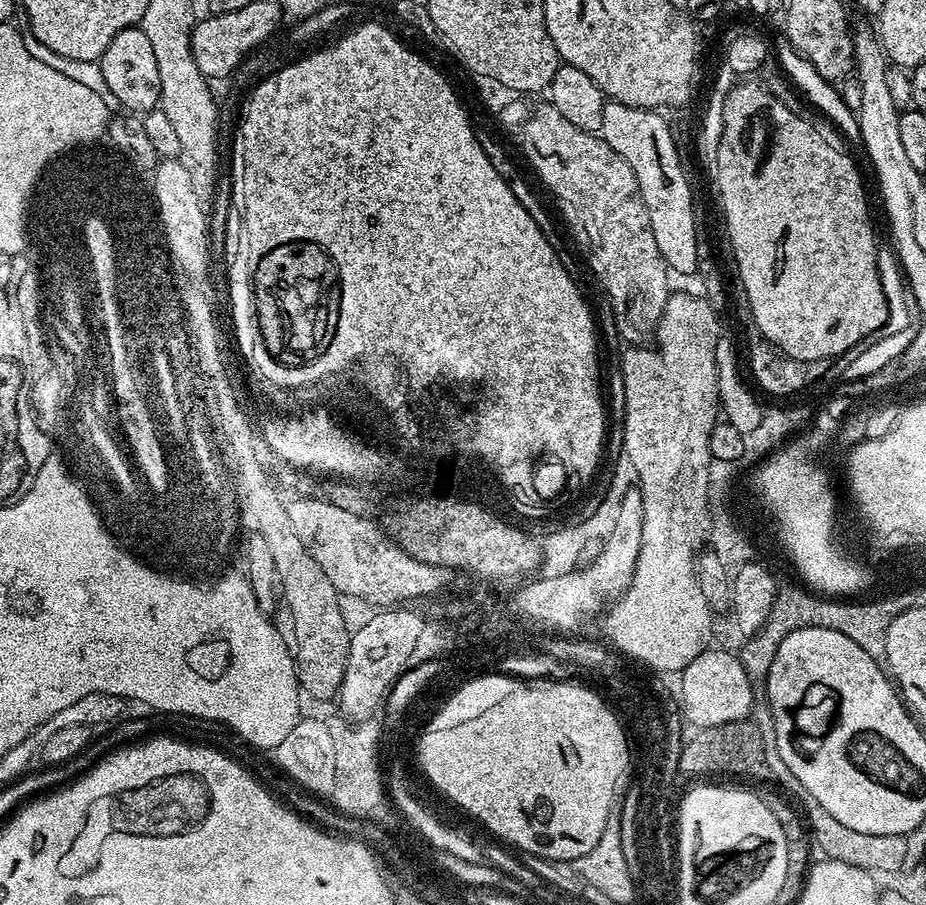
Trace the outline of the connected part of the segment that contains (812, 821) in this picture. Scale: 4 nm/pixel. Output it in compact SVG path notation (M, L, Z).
M753 703L750 720L755 724L764 724L764 737L762 739L763 744L768 744L767 764L772 764L771 775L776 772L771 779L785 793L792 788L792 791L787 795L794 798L795 803L802 809L802 816L810 829L811 839L812 836L816 839L817 846L824 851L821 853L829 860L847 862L849 866L858 866L869 874L877 874L876 872L899 873L902 861L906 858L906 836L902 834L862 834L862 830L850 830L846 826L842 826L842 822L838 822L838 818L830 818L830 814L826 814L826 810L822 810L822 806L818 806L818 802L805 790L802 782L798 782L798 778L794 778L794 774L790 774L786 762L782 762L782 758L776 749L772 711L764 712L764 704Z

